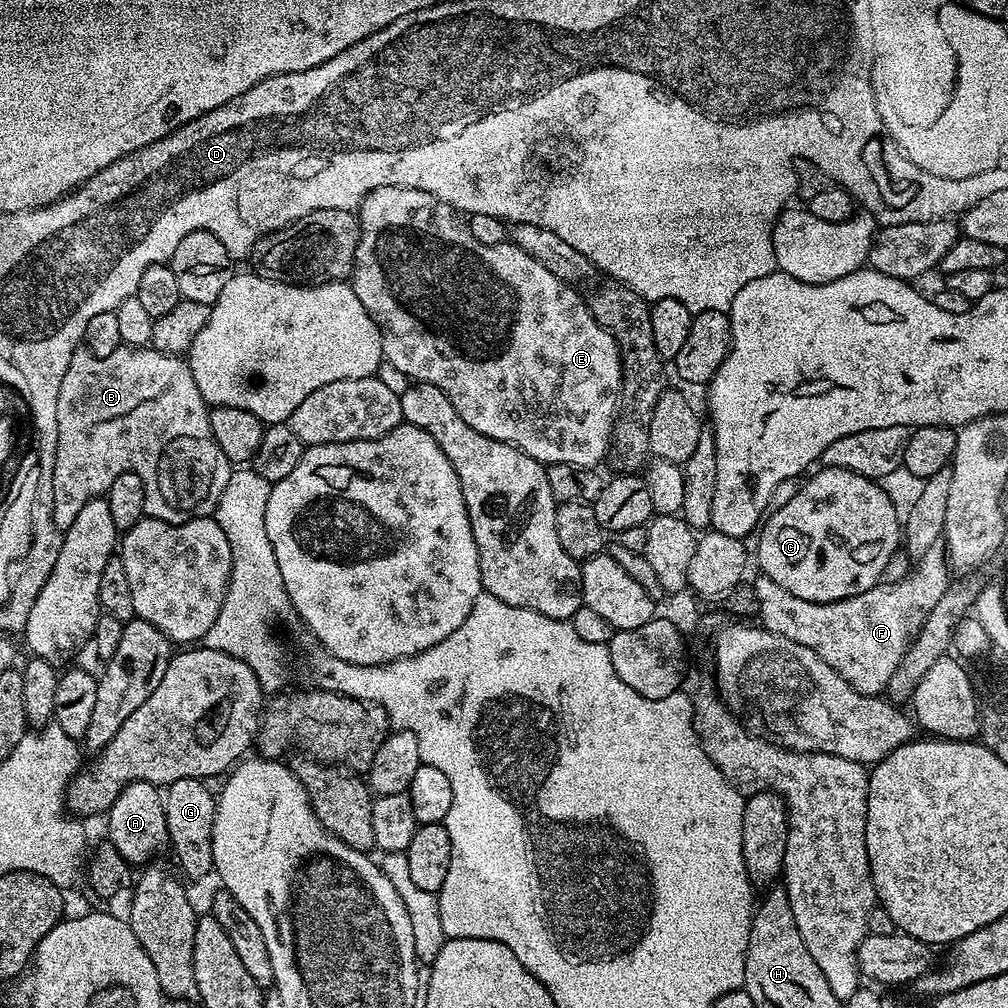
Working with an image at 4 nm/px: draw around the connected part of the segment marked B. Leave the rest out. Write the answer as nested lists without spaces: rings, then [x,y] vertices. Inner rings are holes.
[[[122,346],[114,350],[114,354],[95,356],[93,352],[78,350],[70,358],[70,366],[66,366],[66,378],[62,378],[62,390],[58,390],[58,450],[54,458],[54,502],[50,515],[57,528],[69,528],[78,518],[78,510],[86,506],[86,502],[103,497],[109,486],[118,478],[118,474],[133,472],[142,478],[142,486],[146,486],[145,517],[153,520],[165,520],[171,524],[181,524],[193,516],[212,516],[218,506],[218,498],[222,498],[222,490],[226,490],[226,482],[230,482],[230,474],[234,465],[222,454],[222,446],[214,442],[214,430],[210,430],[210,408],[205,404],[198,386],[194,382],[194,374],[190,370],[187,359],[159,352],[151,346]]]

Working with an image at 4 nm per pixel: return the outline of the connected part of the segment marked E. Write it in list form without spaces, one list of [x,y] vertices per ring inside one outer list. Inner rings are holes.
[[[382,186],[366,194],[358,209],[360,222],[360,241],[356,247],[356,263],[352,265],[350,283],[358,302],[366,306],[370,318],[380,328],[384,339],[384,359],[387,363],[398,366],[409,381],[438,386],[450,398],[454,410],[478,434],[486,434],[498,442],[513,444],[518,450],[530,454],[539,464],[569,464],[579,468],[596,468],[599,460],[609,455],[612,442],[612,421],[616,419],[616,409],[620,398],[620,347],[616,339],[602,327],[588,308],[588,301],[579,296],[577,289],[565,284],[542,262],[534,262],[526,250],[517,244],[505,242],[498,246],[482,246],[474,234],[470,234],[467,223],[458,215],[456,209],[442,202],[434,194],[403,188],[402,186]]]

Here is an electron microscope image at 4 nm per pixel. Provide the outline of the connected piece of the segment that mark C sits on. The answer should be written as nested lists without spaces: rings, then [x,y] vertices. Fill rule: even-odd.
[[[821,467],[819,471],[813,471],[807,477],[809,480],[806,482],[804,480],[799,485],[794,498],[790,499],[790,502],[786,506],[763,521],[762,527],[758,532],[760,541],[756,544],[756,552],[754,548],[754,560],[755,563],[756,560],[760,563],[759,571],[763,575],[769,576],[774,582],[778,582],[778,586],[782,586],[782,590],[790,590],[790,594],[798,594],[798,598],[806,598],[806,602],[825,604],[826,602],[845,600],[847,596],[857,596],[866,590],[877,587],[881,583],[884,571],[886,570],[886,562],[890,562],[890,558],[898,551],[902,544],[902,519],[895,512],[894,505],[890,502],[890,498],[887,496],[886,490],[883,489],[880,482],[870,479],[869,476],[854,474],[854,470]]]

